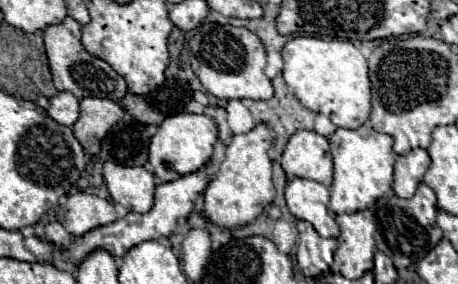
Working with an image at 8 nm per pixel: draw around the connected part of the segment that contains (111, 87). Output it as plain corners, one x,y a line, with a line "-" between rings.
65,17
57,25
49,25
43,31
45,39
45,51
53,75
53,83
59,91
71,91
77,99
83,97
103,97
103,99
113,99
121,101
127,93
127,83
125,79
113,71
109,63
103,59
87,53
81,45
81,25
73,17

